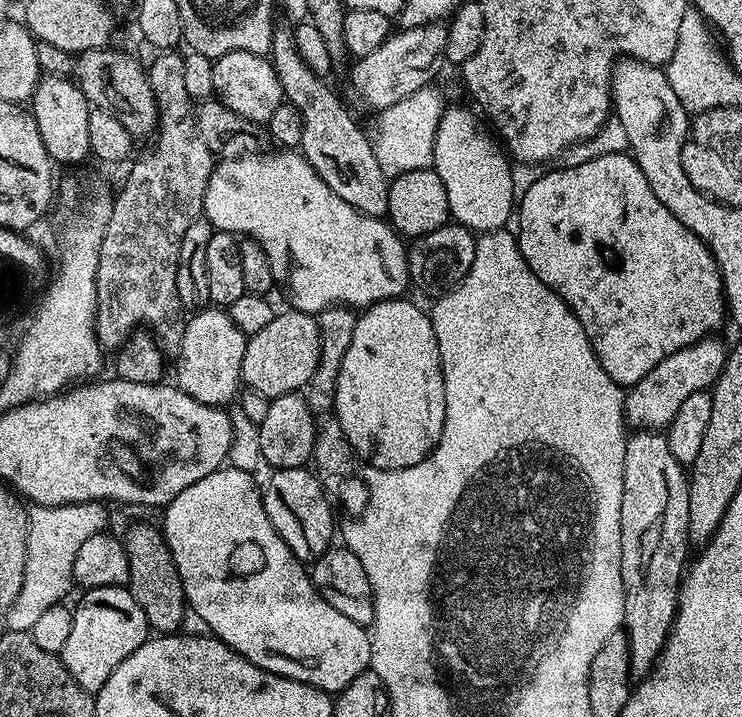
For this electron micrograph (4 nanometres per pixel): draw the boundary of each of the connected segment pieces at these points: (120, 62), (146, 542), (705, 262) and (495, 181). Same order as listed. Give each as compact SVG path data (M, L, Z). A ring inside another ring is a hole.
M115 47L95 48L75 57L74 80L92 108L104 108L133 138L151 137L156 131L156 103L150 90L145 65L139 64L128 52L115 52Z
M136 524L128 533L123 533L124 549L130 566L128 584L133 598L142 606L149 629L156 634L176 634L186 616L184 587L178 578L174 558L164 540L163 531L152 524Z
M627 151L604 153L593 160L582 162L581 165L564 166L561 169L561 172L548 172L545 176L538 177L525 190L524 197L519 197L520 221L517 222L516 228L514 227L514 235L522 258L526 258L528 269L539 280L546 282L550 290L557 292L568 303L568 309L576 315L578 322L582 322L586 338L590 338L590 346L598 362L602 362L602 370L606 370L606 374L610 374L616 384L631 386L638 383L647 372L654 370L654 366L658 366L658 362L662 362L666 354L674 354L674 350L682 350L698 340L703 340L705 336L715 333L715 328L726 320L724 283L720 277L720 268L704 240L698 238L698 234L686 230L686 226L682 226L682 222L678 222L678 218L674 218L674 214L670 214L670 210L666 210L666 206L662 206L658 198L654 198L654 190L650 190L646 174L642 174L635 159Z
M447 105L439 118L435 134L431 163L442 184L446 187L449 215L464 227L471 227L473 233L483 234L503 229L508 212L500 208L495 212L492 203L496 196L504 196L506 205L516 202L511 163L501 145L481 131L483 121L462 106Z

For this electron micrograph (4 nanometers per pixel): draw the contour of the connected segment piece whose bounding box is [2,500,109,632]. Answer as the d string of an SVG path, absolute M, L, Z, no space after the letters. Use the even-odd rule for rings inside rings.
M91 500L81 504L63 504L62 506L42 506L32 504L28 508L28 537L26 538L26 570L22 578L22 590L18 590L18 598L10 606L6 618L2 624L10 632L31 632L34 622L38 622L39 616L44 611L50 610L50 606L61 603L71 588L74 588L72 575L74 574L74 558L78 555L78 549L86 538L94 538L94 534L105 531L109 526L108 512L103 503Z

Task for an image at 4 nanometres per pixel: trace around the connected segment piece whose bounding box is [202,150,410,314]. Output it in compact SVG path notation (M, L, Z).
M275 151L268 152L265 156L236 156L233 160L222 161L221 164L219 161L213 167L212 173L208 175L204 211L202 213L203 219L212 223L213 229L239 234L241 237L258 241L266 250L266 258L270 262L270 270L274 274L274 278L281 285L284 283L288 287L288 300L292 303L289 305L295 311L315 314L324 308L329 308L331 304L346 304L353 310L363 310L383 300L394 300L403 297L407 293L404 291L409 291L410 288L410 281L408 279L408 250L405 241L397 235L387 219L379 216L368 216L366 213L357 210L354 206L350 206L350 202L342 202L342 198L338 198L338 194L334 194L334 190L330 190L330 186L326 186L326 182L322 182L322 178L318 178L314 166L310 166L308 159L299 151Z

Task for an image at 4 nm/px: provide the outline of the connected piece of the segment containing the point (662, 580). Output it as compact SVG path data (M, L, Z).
M636 430L627 437L627 441L620 519L624 587L622 628L630 646L632 675L643 678L652 671L652 665L659 658L671 631L672 619L676 616L676 593L686 571L690 551L690 498L685 465L670 454L667 435L656 430Z

